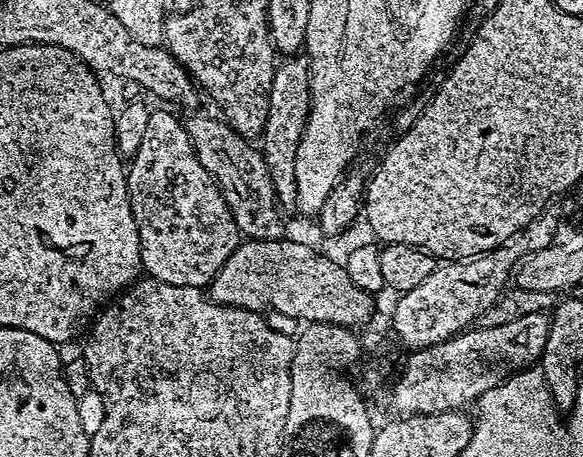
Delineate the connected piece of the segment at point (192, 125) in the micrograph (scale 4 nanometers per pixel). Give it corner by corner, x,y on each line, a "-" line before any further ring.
195,115
186,118
184,122
201,165
218,184
244,238
256,241
280,240
284,236
283,221
279,213
281,209
277,204
264,154
246,138
238,135
223,119
214,117

